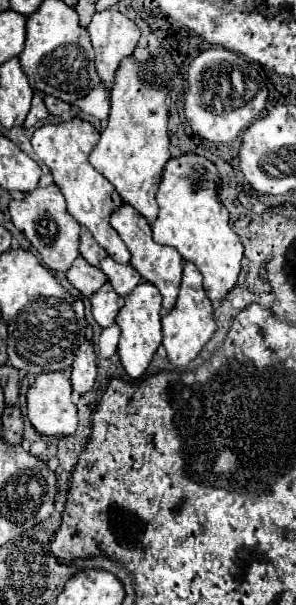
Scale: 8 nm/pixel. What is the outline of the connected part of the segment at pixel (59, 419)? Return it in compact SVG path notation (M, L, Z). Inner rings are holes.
M49 371L35 377L27 391L27 417L41 435L69 435L77 431L77 405L71 399L73 387L65 371Z

